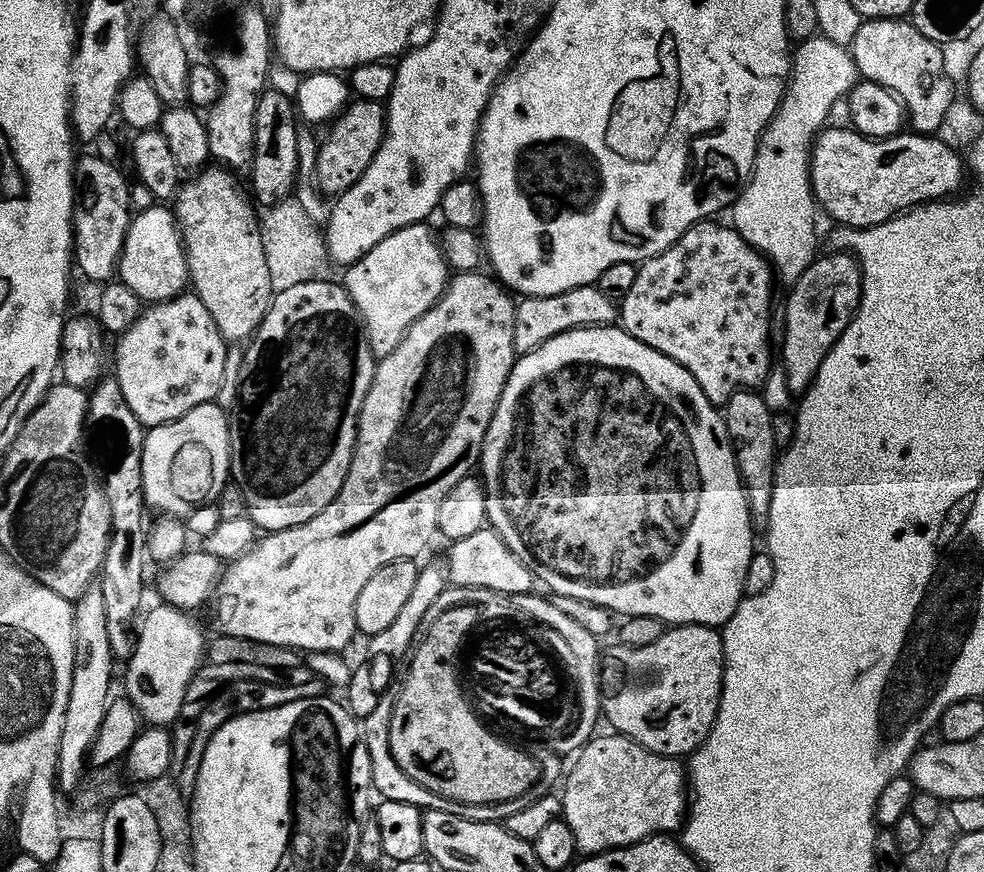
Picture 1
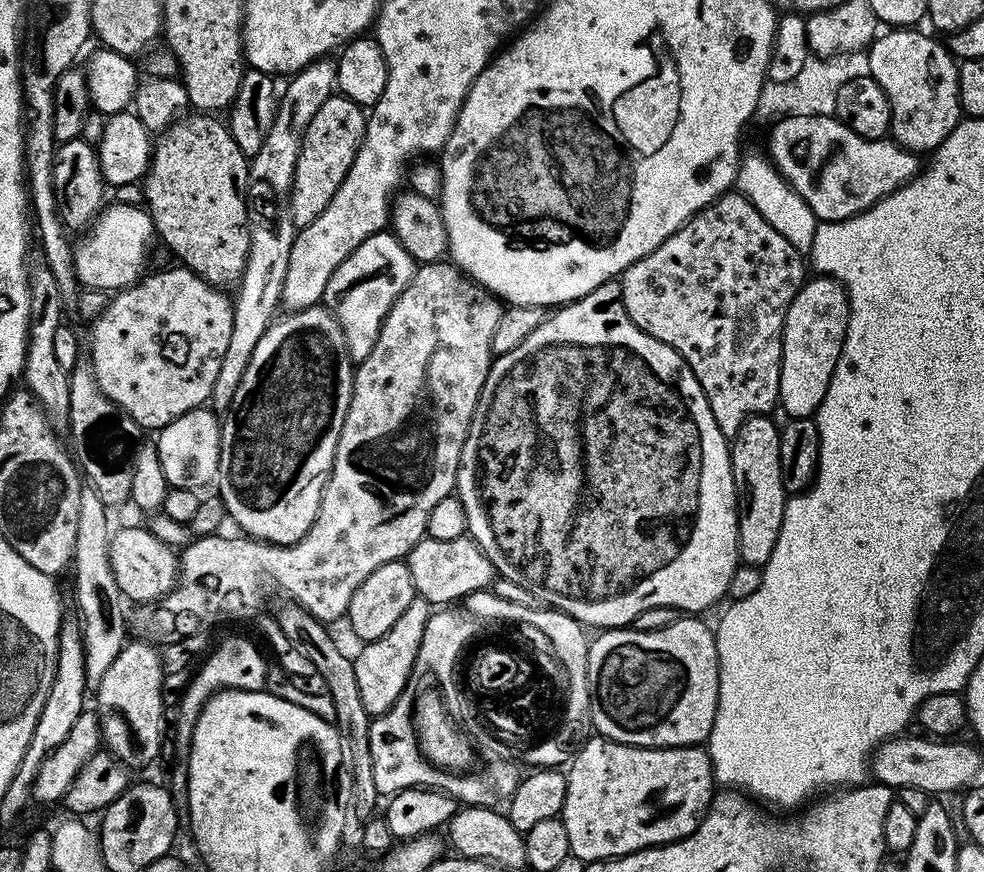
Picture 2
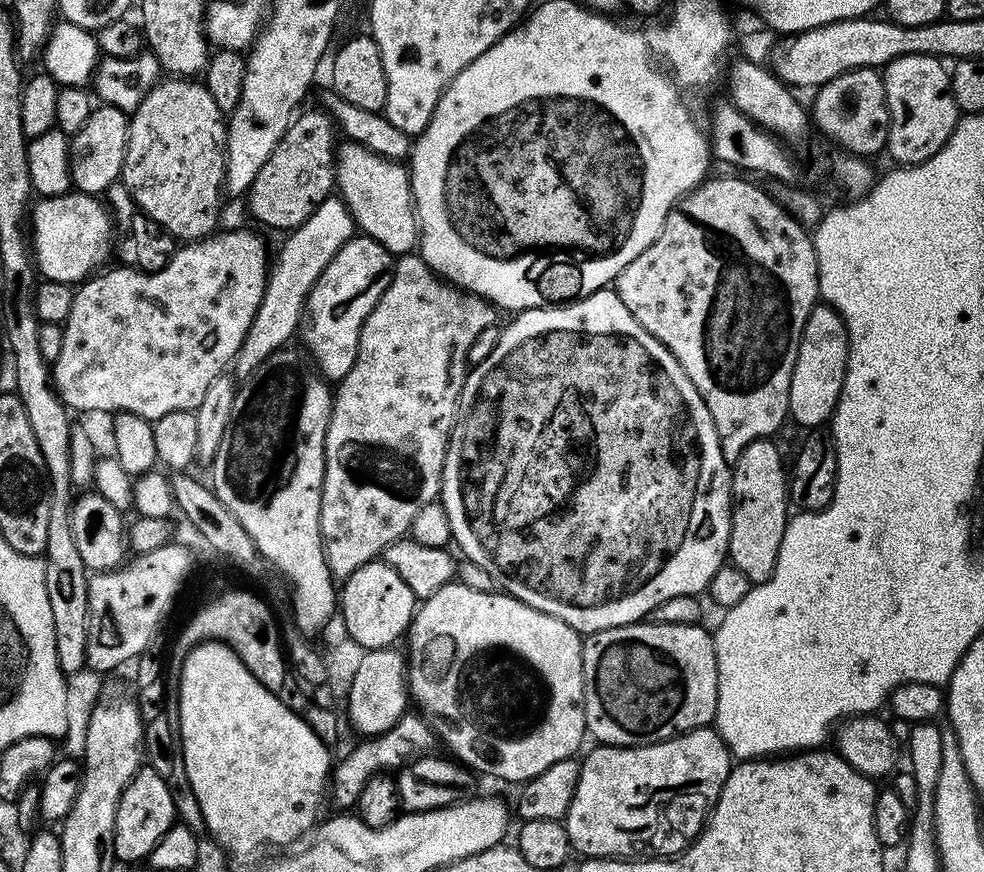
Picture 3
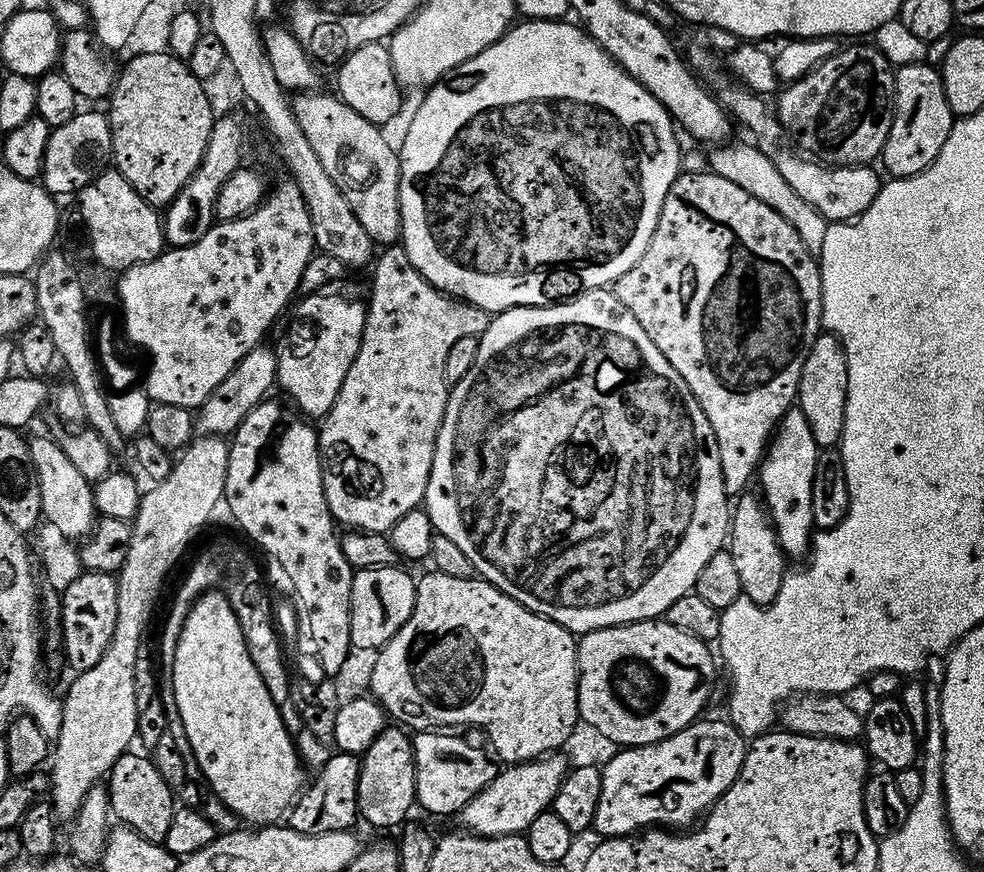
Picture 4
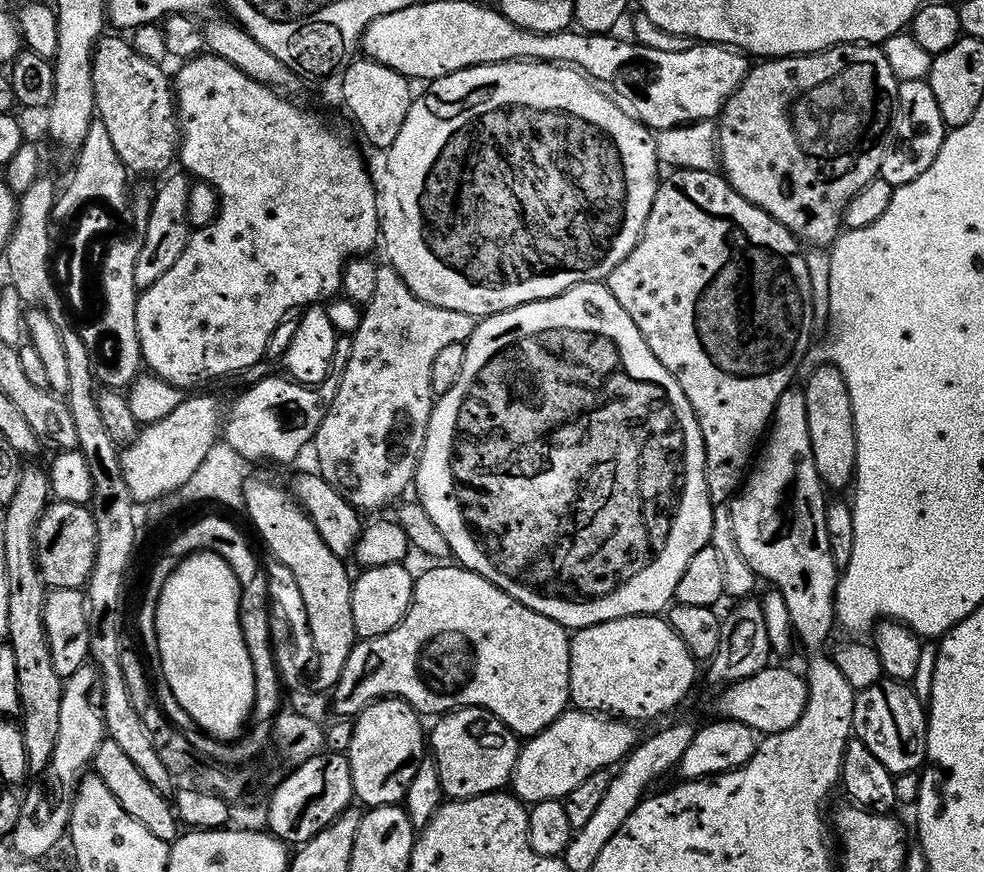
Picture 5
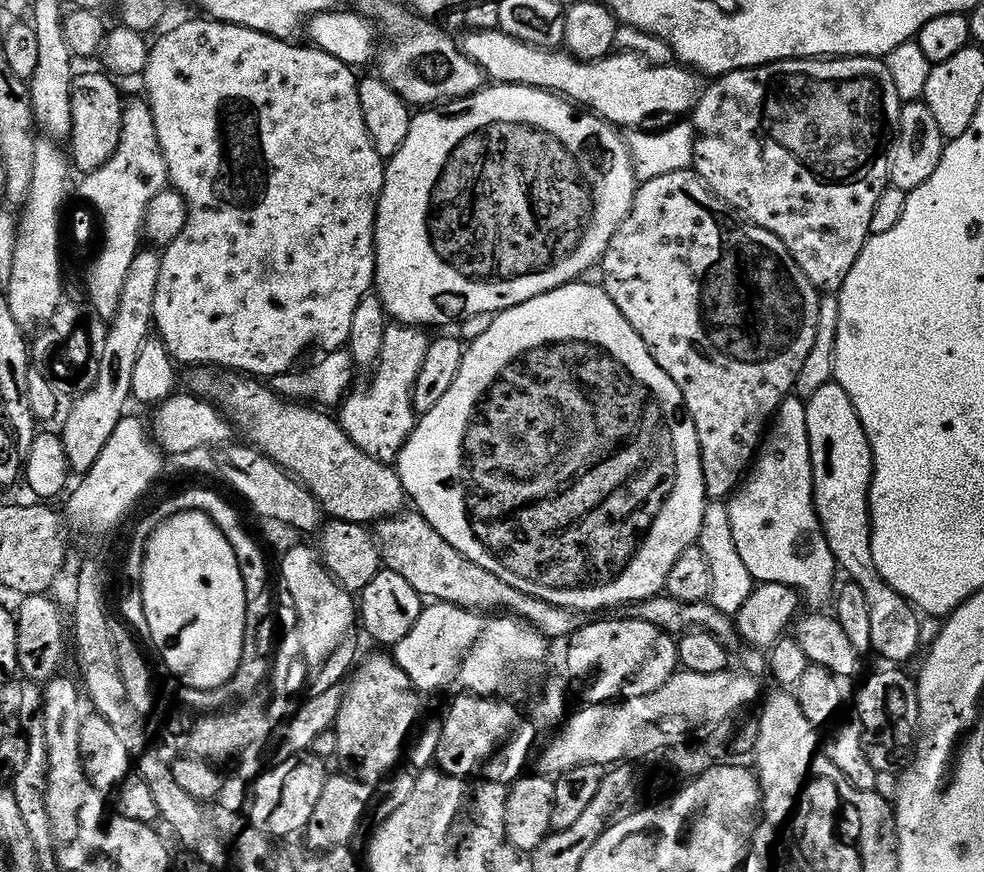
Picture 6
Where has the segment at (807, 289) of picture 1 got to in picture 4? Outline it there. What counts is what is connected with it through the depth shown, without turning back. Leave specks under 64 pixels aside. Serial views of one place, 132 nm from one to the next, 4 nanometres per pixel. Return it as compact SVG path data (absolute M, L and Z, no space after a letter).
M831 334L817 336L806 354L806 362L802 362L800 381L796 391L798 406L802 414L806 414L806 422L810 422L810 434L814 434L817 449L835 449L840 443L846 414L847 381L846 354L842 346Z

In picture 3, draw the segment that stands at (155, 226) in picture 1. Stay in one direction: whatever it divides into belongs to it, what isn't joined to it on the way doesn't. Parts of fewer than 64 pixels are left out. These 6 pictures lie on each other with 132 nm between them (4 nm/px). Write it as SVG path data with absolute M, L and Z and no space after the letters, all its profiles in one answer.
M69 190L64 196L45 196L43 198L37 199L35 203L31 205L30 208L30 247L32 250L33 257L36 262L36 266L39 275L43 277L44 280L53 280L54 282L62 282L63 284L69 286L79 285L81 282L88 279L89 276L93 275L101 267L100 263L107 258L108 252L113 251L114 248L114 220L110 215L109 209L105 207L103 203L99 204L97 197L95 195L89 194L87 192L78 192L75 190Z

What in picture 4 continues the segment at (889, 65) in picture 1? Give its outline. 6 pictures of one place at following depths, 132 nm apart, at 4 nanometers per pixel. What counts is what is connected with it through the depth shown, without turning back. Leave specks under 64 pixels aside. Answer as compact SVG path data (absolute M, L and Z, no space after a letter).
M931 63L901 64L895 69L896 77L896 105L892 108L892 125L890 134L884 143L882 161L889 177L913 176L926 170L938 158L946 138L950 134L954 117L950 110L950 102L946 102L946 90L942 86L942 78Z

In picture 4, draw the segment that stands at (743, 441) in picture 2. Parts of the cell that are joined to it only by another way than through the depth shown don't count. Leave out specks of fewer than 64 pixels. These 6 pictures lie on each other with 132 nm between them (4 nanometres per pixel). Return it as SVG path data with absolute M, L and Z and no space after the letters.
M741 495L731 509L726 550L730 558L734 558L738 578L742 581L741 593L750 598L750 602L766 605L774 602L774 598L778 598L778 590L782 590L782 582L786 575L786 557L780 549L780 543L776 541L776 533L772 530L761 501L755 495L748 495Z

